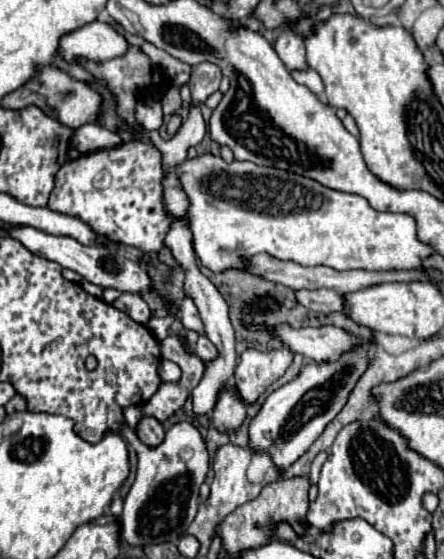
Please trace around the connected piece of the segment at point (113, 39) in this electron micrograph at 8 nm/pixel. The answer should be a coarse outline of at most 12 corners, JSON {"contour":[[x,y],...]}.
{"contour":[[93,21],[61,39],[59,53],[109,61],[129,43],[109,23]]}

